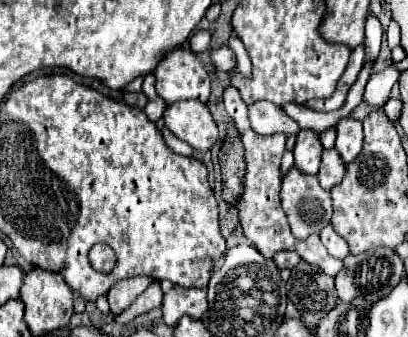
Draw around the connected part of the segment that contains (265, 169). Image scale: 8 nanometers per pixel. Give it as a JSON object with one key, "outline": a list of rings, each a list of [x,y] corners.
{"outline":[[[228,86],[224,90],[224,108],[228,112],[228,116],[234,120],[240,136],[242,136],[242,144],[246,148],[246,176],[244,176],[244,194],[240,196],[236,210],[240,214],[240,222],[244,228],[244,236],[266,256],[272,258],[274,252],[278,250],[296,250],[306,262],[320,266],[320,270],[328,276],[336,276],[342,270],[342,260],[332,258],[324,244],[320,242],[320,236],[310,236],[306,240],[294,240],[294,236],[290,234],[290,226],[286,220],[286,214],[280,206],[280,184],[282,184],[282,172],[280,172],[280,164],[282,164],[282,156],[284,156],[284,144],[286,144],[286,136],[284,134],[272,134],[272,136],[260,136],[252,130],[250,122],[248,122],[248,114],[246,114],[246,104],[240,96],[240,92],[234,86]]]}

